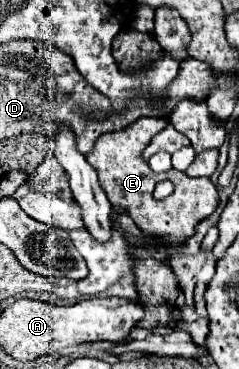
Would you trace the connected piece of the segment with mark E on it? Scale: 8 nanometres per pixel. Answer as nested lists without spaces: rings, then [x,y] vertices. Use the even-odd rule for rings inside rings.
[[[141,117],[127,125],[121,131],[115,133],[105,133],[97,139],[95,149],[87,155],[87,161],[91,161],[93,169],[99,175],[99,185],[107,193],[109,201],[113,207],[125,207],[129,209],[131,219],[143,227],[143,233],[147,237],[167,237],[167,241],[175,241],[175,245],[183,245],[185,239],[193,235],[195,225],[211,215],[219,203],[219,193],[217,187],[211,183],[211,179],[205,177],[189,177],[187,173],[181,171],[167,171],[167,173],[153,173],[151,167],[141,161],[141,151],[147,147],[147,143],[157,135],[161,129],[167,127],[165,119],[157,117]],[[169,179],[175,185],[175,191],[163,199],[157,201],[153,197],[155,183]]]

